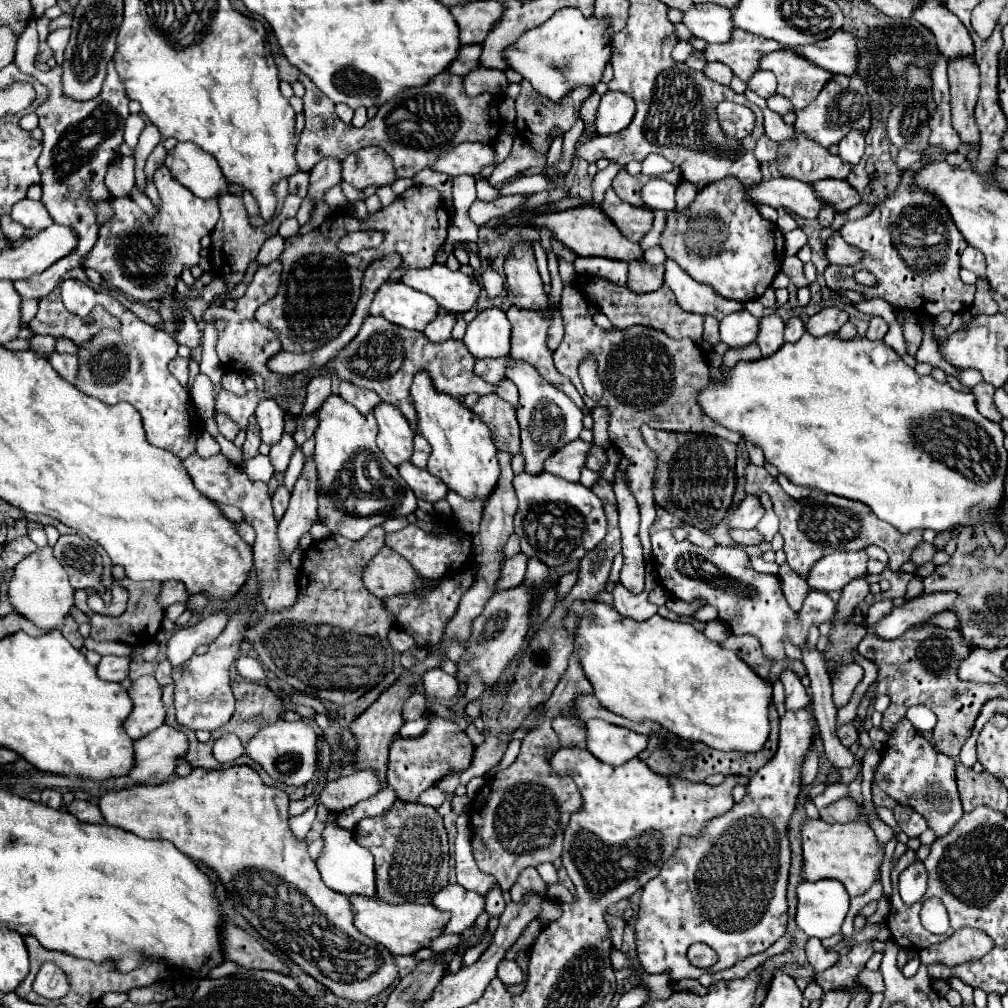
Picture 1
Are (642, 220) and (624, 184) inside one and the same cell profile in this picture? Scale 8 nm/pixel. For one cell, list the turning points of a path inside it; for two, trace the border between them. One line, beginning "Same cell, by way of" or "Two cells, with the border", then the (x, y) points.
Two cells, with the border (611, 187), (616, 191), (616, 194), (622, 200), (624, 200), (624, 202), (628, 202), (628, 204), (632, 204), (632, 206), (647, 209)

